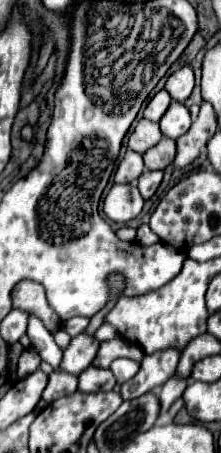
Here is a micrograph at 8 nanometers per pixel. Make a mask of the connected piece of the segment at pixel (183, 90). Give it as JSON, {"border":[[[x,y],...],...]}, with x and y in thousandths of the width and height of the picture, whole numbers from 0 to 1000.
{"border":[[[828,146],[819,155],[783,159],[765,172],[756,172],[756,185],[747,185],[747,199],[774,208],[783,221],[801,225],[837,225],[873,199],[873,155],[855,146]]]}

